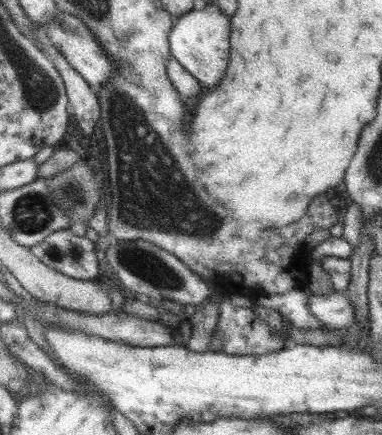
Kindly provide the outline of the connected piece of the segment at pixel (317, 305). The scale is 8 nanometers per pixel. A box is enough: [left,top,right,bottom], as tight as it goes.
[307,291,354,330]

